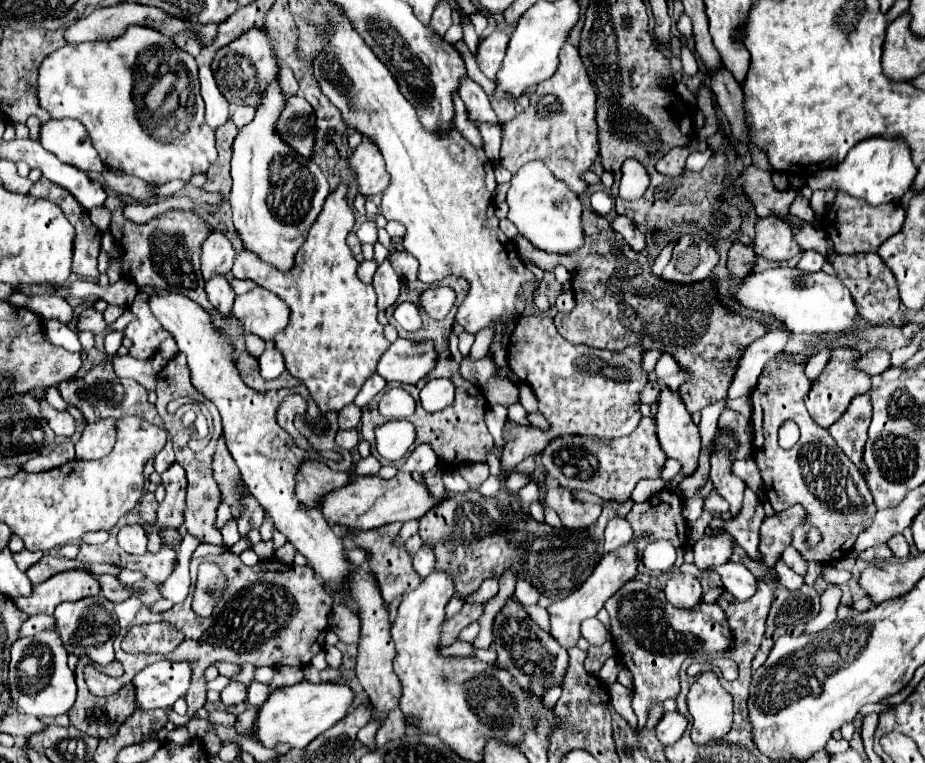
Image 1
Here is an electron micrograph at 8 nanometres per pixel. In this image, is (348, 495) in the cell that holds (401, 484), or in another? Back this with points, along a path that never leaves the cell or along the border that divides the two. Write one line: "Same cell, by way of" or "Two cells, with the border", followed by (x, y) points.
Same cell, by way of (366, 498), (347, 498)

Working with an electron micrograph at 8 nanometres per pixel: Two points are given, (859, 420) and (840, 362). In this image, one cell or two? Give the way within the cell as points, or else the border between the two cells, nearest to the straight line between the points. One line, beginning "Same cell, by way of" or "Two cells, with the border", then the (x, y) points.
Two cells, with the border (828, 429), (833, 424), (836, 424), (837, 420), (841, 419), (846, 409), (849, 408), (850, 401), (853, 401), (855, 396), (870, 393)

